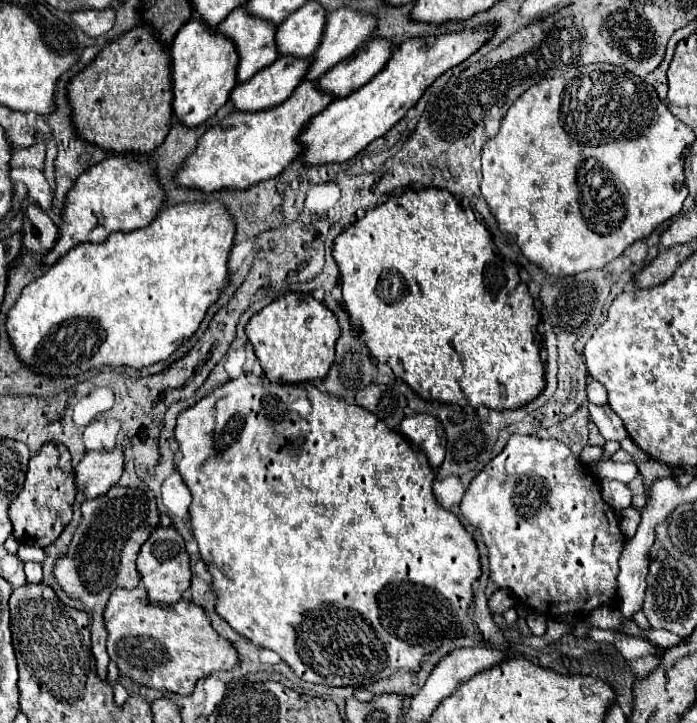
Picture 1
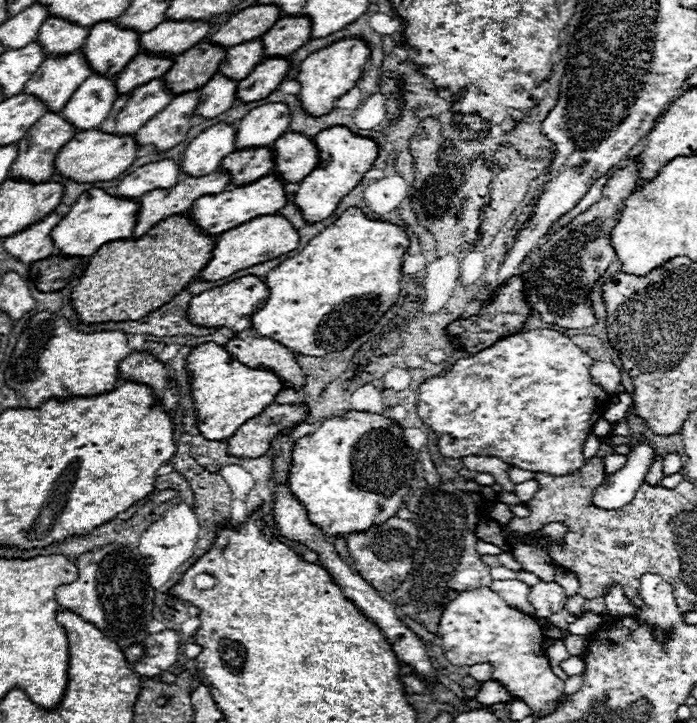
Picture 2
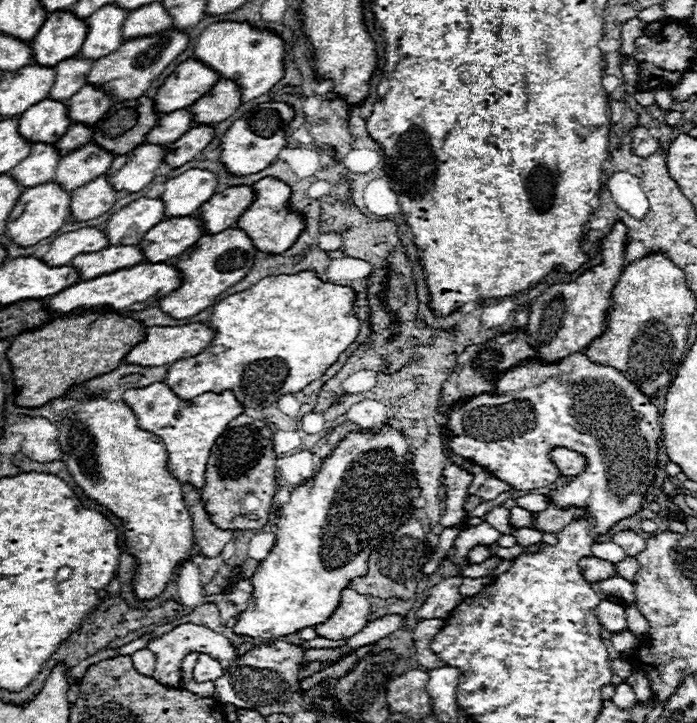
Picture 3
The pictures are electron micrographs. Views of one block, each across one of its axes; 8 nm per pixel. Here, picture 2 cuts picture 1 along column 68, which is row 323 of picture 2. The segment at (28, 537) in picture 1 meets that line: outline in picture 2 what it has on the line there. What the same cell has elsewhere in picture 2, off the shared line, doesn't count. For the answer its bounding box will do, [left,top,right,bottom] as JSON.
[448,278,530,354]

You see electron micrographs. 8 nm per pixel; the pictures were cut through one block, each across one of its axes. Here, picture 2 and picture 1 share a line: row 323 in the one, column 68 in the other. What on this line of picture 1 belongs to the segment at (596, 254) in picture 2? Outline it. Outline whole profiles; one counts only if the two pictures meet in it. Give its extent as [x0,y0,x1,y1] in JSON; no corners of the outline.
[54,486,158,680]

